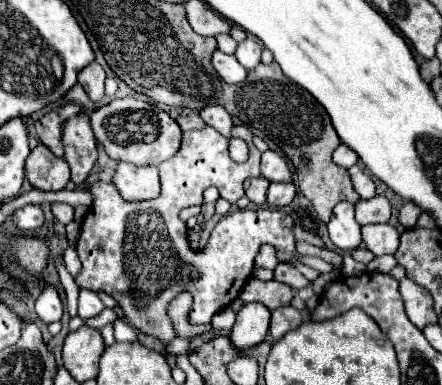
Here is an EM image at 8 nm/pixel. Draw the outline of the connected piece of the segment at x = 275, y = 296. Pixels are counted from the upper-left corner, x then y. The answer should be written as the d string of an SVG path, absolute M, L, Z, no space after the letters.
M249 278L247 284L243 286L239 298L249 304L249 302L261 302L269 310L275 310L279 306L285 306L293 298L293 290L287 288L285 284L279 284L275 280L263 282L259 278Z

